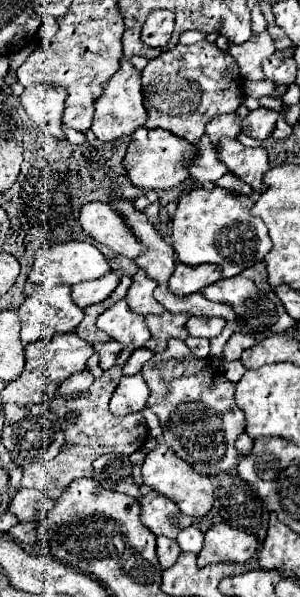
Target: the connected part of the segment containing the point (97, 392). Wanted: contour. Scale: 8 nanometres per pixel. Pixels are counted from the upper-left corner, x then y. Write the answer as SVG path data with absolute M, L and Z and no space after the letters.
M114 365L112 369L104 371L100 379L96 379L86 391L78 393L76 397L54 397L48 403L62 425L66 441L54 459L40 461L24 469L22 487L34 487L52 499L58 499L74 479L92 477L94 473L92 463L100 455L106 455L106 453L132 455L134 451L144 447L144 443L148 441L148 429L146 429L142 413L130 413L126 417L116 417L108 411L108 401L114 389L118 387L120 377L122 377L122 365Z

